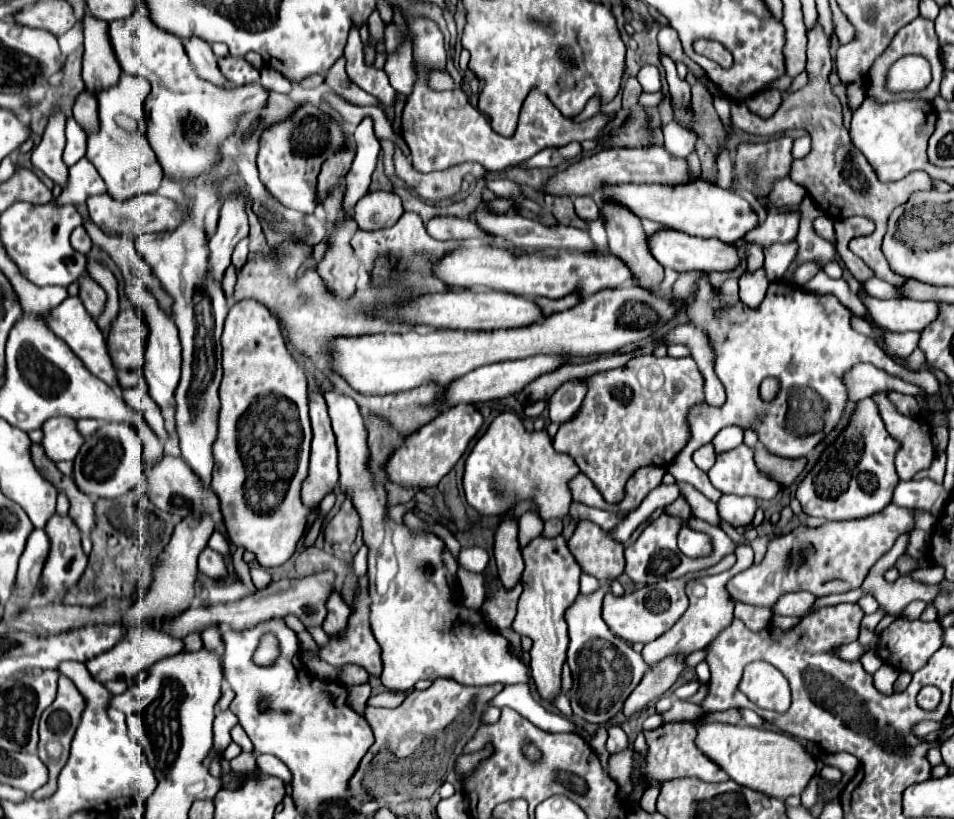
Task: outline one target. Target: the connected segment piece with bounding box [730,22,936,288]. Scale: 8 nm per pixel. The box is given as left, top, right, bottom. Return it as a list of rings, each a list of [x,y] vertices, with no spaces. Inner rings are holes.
[[[820,22],[812,30],[808,30],[808,64],[806,70],[810,74],[810,84],[804,86],[798,92],[792,92],[782,106],[774,112],[772,118],[762,118],[748,110],[745,102],[731,101],[732,124],[742,128],[748,134],[758,134],[758,136],[771,136],[789,130],[789,128],[804,128],[808,130],[812,138],[812,152],[804,160],[794,160],[792,162],[792,174],[790,178],[794,182],[800,182],[810,198],[814,198],[816,206],[820,208],[822,214],[826,214],[832,220],[842,220],[842,218],[852,218],[852,216],[866,216],[876,224],[876,230],[868,236],[858,236],[850,242],[850,250],[860,256],[880,280],[890,282],[892,286],[900,288],[902,284],[908,282],[906,276],[896,274],[884,252],[882,252],[882,240],[886,234],[886,224],[888,216],[892,210],[904,202],[910,200],[910,196],[918,190],[934,190],[934,180],[926,172],[910,172],[906,178],[898,182],[880,182],[874,168],[870,162],[864,158],[864,154],[854,146],[848,128],[842,122],[842,104],[840,100],[832,94],[832,88],[828,84],[828,74],[832,72],[832,54],[830,54],[830,38],[826,36],[824,28]]]

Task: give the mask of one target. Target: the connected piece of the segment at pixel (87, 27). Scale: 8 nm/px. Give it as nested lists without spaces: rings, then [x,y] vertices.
[[[90,14],[84,18],[84,70],[82,80],[88,92],[100,92],[116,84],[120,66],[108,46],[108,34],[104,34],[108,22],[96,22]]]

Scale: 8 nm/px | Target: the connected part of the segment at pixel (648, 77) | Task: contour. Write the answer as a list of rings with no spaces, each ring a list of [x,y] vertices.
[[[642,66],[638,72],[638,82],[642,84],[644,92],[660,92],[664,86],[660,70],[656,66]]]

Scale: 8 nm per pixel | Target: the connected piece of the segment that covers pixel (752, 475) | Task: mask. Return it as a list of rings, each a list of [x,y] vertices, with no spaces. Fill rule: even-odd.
[[[746,444],[718,454],[716,464],[707,474],[712,486],[722,494],[772,500],[782,490],[780,482],[758,468],[754,462],[754,448],[748,448]]]

